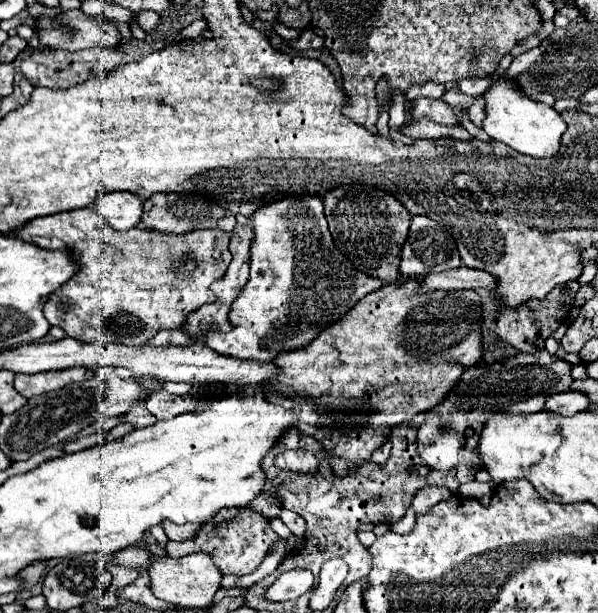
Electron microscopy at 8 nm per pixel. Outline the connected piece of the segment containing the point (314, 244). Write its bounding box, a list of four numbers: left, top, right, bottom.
[206,198,386,362]

